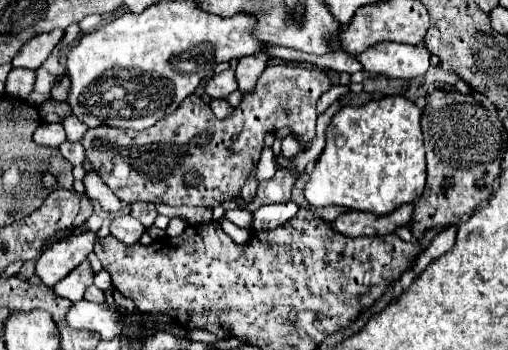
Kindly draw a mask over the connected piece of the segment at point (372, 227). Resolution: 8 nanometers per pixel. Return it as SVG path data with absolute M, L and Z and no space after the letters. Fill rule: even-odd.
M403 205L389 215L375 215L363 211L349 211L331 221L331 229L343 233L345 237L361 237L361 235L387 235L393 233L399 225L411 225L413 205Z

